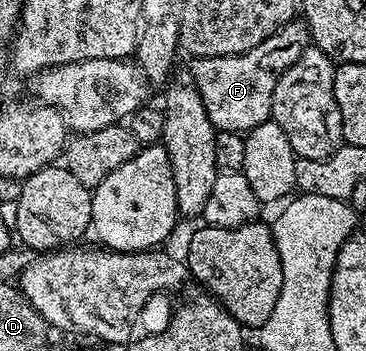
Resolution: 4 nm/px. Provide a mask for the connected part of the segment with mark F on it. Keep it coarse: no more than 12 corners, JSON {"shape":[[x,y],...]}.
{"shape":[[292,20],[249,52],[195,58],[216,131],[268,121],[277,80],[307,50]]}

